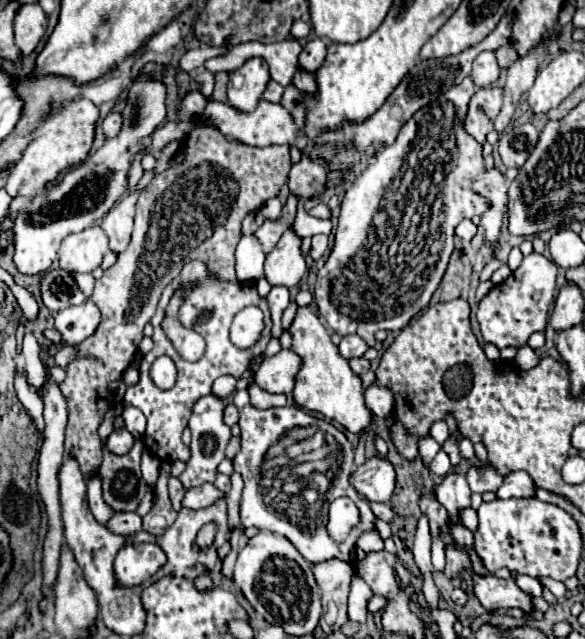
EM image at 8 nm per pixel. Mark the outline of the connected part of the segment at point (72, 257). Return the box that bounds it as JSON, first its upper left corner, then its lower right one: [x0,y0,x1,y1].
[58,225,108,273]

